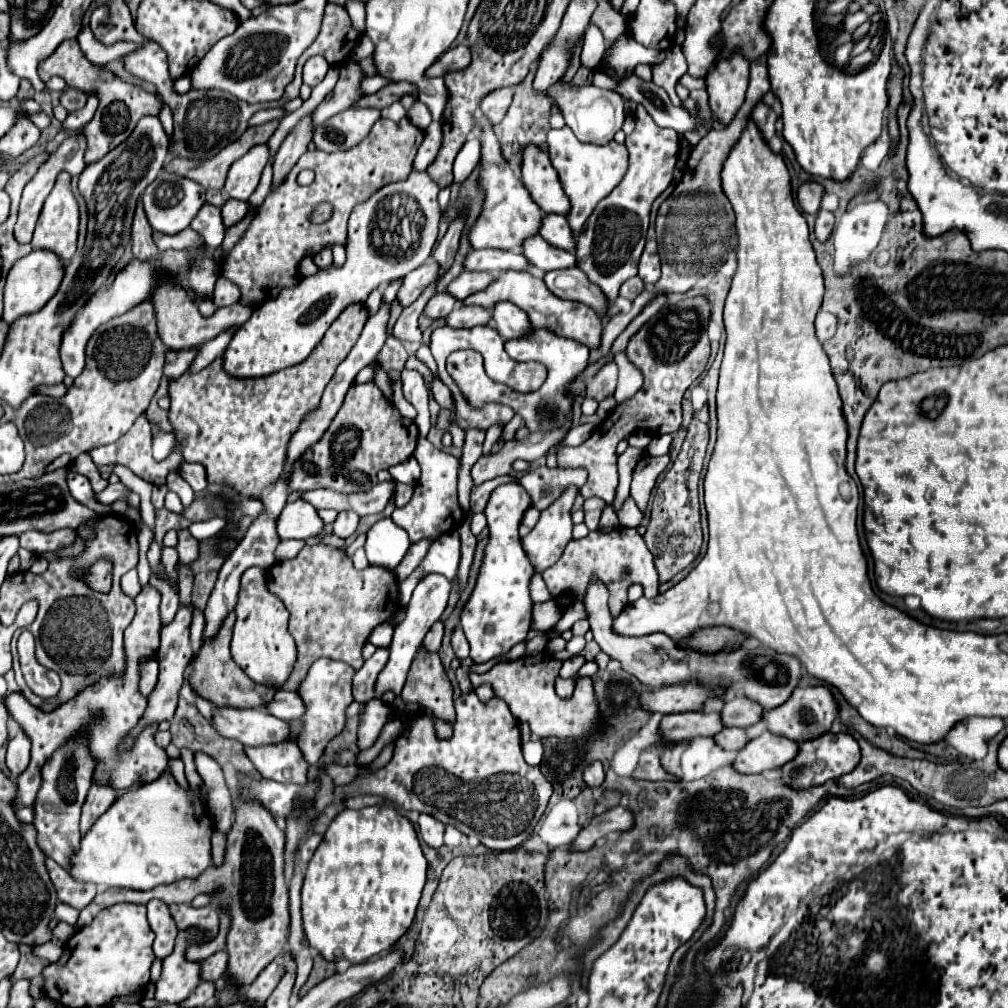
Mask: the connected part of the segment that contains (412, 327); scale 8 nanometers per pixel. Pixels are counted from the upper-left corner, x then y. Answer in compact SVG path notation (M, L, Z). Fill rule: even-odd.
M438 280L432 282L432 286L426 286L426 290L420 294L420 298L410 304L408 308L402 310L400 318L396 320L394 328L392 328L392 336L396 340L402 340L402 342L422 342L422 332L418 328L418 318L426 306L426 302L436 294L436 286L438 286Z

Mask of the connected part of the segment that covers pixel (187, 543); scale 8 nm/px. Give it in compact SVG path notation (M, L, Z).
M180 530L178 532L178 546L176 546L178 554L180 554L180 562L182 564L192 564L194 560L198 560L200 554L200 544L196 538L192 538L192 534L188 534L188 530Z

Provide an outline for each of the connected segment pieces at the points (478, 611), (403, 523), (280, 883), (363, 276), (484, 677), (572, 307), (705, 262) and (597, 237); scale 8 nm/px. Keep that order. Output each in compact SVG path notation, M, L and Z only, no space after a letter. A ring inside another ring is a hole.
M508 482L508 484L500 484L492 492L484 508L490 540L484 548L484 560L476 578L476 586L460 614L460 624L470 644L470 658L476 664L488 662L490 658L498 654L510 652L512 646L526 640L526 634L530 630L532 598L530 598L528 586L530 586L534 568L518 536L518 528L524 518L524 512L532 506L530 502L532 498L528 498L526 490L520 484Z
M418 438L414 458L420 462L422 476L416 484L412 500L406 506L396 508L392 512L392 520L394 520L394 524L398 524L400 528L404 528L408 532L410 542L418 542L422 538L432 538L434 540L440 534L444 534L448 530L454 530L460 524L460 518L462 518L462 510L460 510L460 504L458 504L458 494L456 494L460 460L446 454L444 450L434 448L426 438Z
M240 802L236 814L234 814L234 826L228 834L226 840L226 852L224 852L224 860L220 866L208 868L204 874L200 874L200 878L184 878L180 882L168 884L168 886L156 886L156 890L146 890L146 892L136 892L136 890L124 890L124 888L106 888L100 894L96 894L96 898L80 912L76 930L86 926L88 922L92 922L92 918L106 906L116 904L116 902L138 902L138 904L146 904L148 900L162 900L164 898L176 898L176 902L192 902L194 892L200 894L210 894L212 896L212 904L218 910L226 910L230 916L230 930L226 936L226 950L228 950L228 970L232 970L232 978L242 984L248 986L258 974L260 970L270 964L286 946L288 942L288 924L290 924L290 916L288 916L288 886L286 886L286 878L284 878L284 832L276 826L276 820L272 820L270 812L264 810L262 806L254 804L254 802Z
M412 170L406 180L382 186L366 202L356 206L348 220L348 242L344 246L346 262L342 266L330 264L326 268L320 268L316 274L302 278L296 286L280 290L276 298L256 308L252 318L238 328L238 332L234 334L230 346L222 356L226 372L238 378L258 378L304 362L344 308L356 302L364 304L372 290L384 284L390 284L394 280L400 280L408 272L422 266L430 258L430 252L438 238L438 224L442 218L442 210L438 206L438 192L440 188L436 186L436 182L432 182L432 178L426 172ZM398 192L416 198L419 209L426 216L426 224L424 224L424 230L420 232L418 248L408 258L384 256L380 254L380 250L372 246L372 226L376 222L376 204L384 196L398 194Z
M536 654L536 656L522 656L512 662L502 662L490 668L484 674L470 674L472 686L478 688L480 684L488 682L494 688L494 694L498 698L504 698L508 708L512 710L514 718L520 722L528 722L532 734L540 738L580 738L580 736L592 736L596 730L600 730L598 720L598 704L592 690L590 678L580 678L574 690L574 696L570 700L558 698L554 692L554 680L560 672L562 662L548 654Z
M506 270L506 272L500 272L492 280L492 286L486 286L484 290L468 296L464 300L464 304L476 304L476 306L492 308L500 300L510 300L512 304L516 304L520 310L524 310L528 314L530 322L534 326L538 326L538 328L550 328L556 334L562 334L566 338L574 338L574 340L586 344L590 350L598 348L598 344L600 344L600 334L602 334L600 318L596 318L596 314L592 314L592 310L588 310L588 306L584 306L582 302L556 298L544 286L542 278L532 274L530 270Z
M760 56L750 64L750 88L746 94L746 102L738 110L734 122L724 130L712 128L700 140L700 144L692 148L682 180L678 182L672 196L666 198L666 202L662 202L658 210L658 218L656 218L656 236L658 236L658 252L662 258L662 276L654 284L652 292L642 292L640 298L632 302L636 312L640 312L656 294L688 292L704 276L714 274L726 262L728 254L736 250L738 246L736 218L734 218L736 214L720 186L720 170L724 166L724 158L728 158L728 150L732 148L732 144L736 144L736 138L740 138L740 134L744 132L744 126L748 124L750 114L752 114L752 108L756 106L756 102L762 100L762 96L768 90L770 90L770 80L768 80L768 70L766 70L766 56Z
M638 106L634 120L636 128L628 136L632 144L626 144L628 170L620 184L600 204L596 204L576 242L576 266L584 270L584 274L588 274L588 278L592 278L592 282L596 282L604 294L608 294L608 302L612 304L618 298L620 286L638 272L652 202L670 186L680 152L678 134L674 130L656 126L644 106Z

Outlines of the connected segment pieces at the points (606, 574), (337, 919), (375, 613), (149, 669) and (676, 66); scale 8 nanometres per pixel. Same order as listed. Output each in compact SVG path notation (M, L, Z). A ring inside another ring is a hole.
M618 526L610 532L590 532L586 538L582 540L570 540L562 558L546 568L542 572L542 578L550 590L550 594L554 598L572 592L574 596L584 596L584 586L590 582L590 578L596 576L610 592L610 614L618 616L626 604L624 604L624 596L630 584L642 584L644 586L644 594L646 598L654 598L658 596L658 572L654 568L654 558L650 554L650 550L644 544L644 538L636 532L636 528L624 528ZM628 568L628 576L622 576L622 570Z
M364 806L360 810L344 808L328 826L324 840L308 862L302 884L302 920L304 936L326 960L348 960L362 964L392 948L410 928L426 882L426 858L418 836L408 818L400 816L390 806Z
M306 544L296 558L268 568L266 586L288 608L288 630L298 648L296 666L280 686L282 690L296 690L312 662L322 656L342 660L358 670L362 666L362 646L370 632L378 624L388 622L400 608L398 578L392 570L384 566L356 570L344 550L322 544Z
M152 654L150 658L144 658L144 662L140 662L140 694L150 694L156 686L158 680L158 662L156 662L156 654Z
M674 44L674 48L668 48L666 50L666 60L662 64L652 66L652 68L654 68L654 80L658 82L660 88L664 88L668 92L672 104L682 106L680 98L674 92L676 82L688 72L688 64L686 64L686 58L684 58L680 46Z

